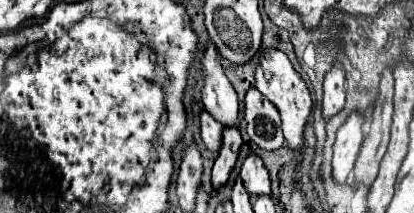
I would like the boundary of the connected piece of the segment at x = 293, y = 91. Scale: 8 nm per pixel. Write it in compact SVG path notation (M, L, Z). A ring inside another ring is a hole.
M269 48L269 50L263 50L263 56L261 56L261 66L257 68L255 72L255 88L269 100L275 104L275 108L279 110L281 114L281 120L283 120L283 134L285 134L285 140L287 140L287 146L295 152L297 156L297 166L295 170L299 172L301 170L301 162L305 158L305 128L309 124L309 116L311 116L311 110L313 110L313 100L311 100L311 92L305 84L305 80L301 78L301 74L293 68L291 60L287 58L285 52L281 50L275 50L275 48Z

